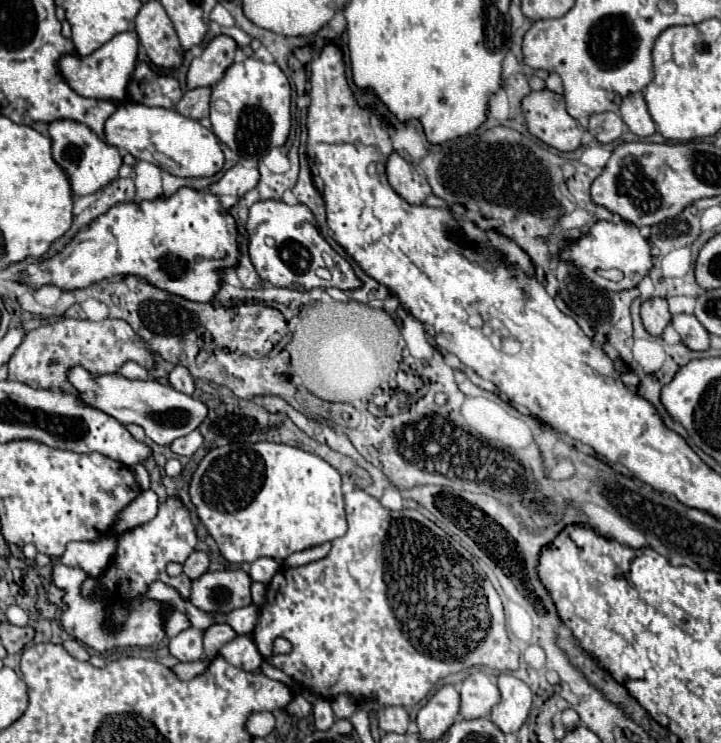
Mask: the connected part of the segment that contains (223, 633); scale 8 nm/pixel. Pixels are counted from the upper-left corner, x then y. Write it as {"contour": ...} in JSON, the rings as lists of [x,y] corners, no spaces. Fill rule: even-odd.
{"contour":[[[211,625],[211,629],[207,629],[203,645],[205,645],[205,657],[211,659],[215,657],[215,653],[233,637],[237,637],[237,633],[229,627],[229,625]]]}

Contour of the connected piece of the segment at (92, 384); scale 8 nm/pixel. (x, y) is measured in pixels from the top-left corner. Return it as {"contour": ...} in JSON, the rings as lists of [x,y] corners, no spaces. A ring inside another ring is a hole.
{"contour":[[[77,365],[67,371],[67,381],[75,387],[79,401],[111,415],[123,425],[133,423],[143,427],[145,435],[157,445],[169,445],[173,439],[191,433],[201,425],[203,417],[207,415],[207,407],[199,399],[187,397],[155,379],[147,379],[147,381],[127,379],[121,373],[97,375]]]}

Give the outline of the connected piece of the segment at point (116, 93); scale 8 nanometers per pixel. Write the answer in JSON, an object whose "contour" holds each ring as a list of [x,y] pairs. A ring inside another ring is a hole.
{"contour":[[[125,31],[115,35],[107,45],[97,49],[95,53],[81,57],[81,55],[67,55],[61,61],[63,77],[67,77],[67,83],[83,97],[95,97],[95,99],[111,99],[115,103],[123,103],[127,95],[127,85],[131,81],[131,75],[137,65],[137,51],[139,51],[139,37],[135,31]]]}

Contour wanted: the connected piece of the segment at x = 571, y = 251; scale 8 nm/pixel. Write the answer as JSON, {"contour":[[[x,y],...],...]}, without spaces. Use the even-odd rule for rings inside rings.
{"contour":[[[599,221],[591,227],[587,235],[579,239],[579,243],[571,245],[561,253],[563,259],[571,259],[585,277],[595,281],[599,287],[609,289],[609,291],[625,291],[633,289],[641,283],[641,279],[649,273],[653,267],[653,255],[651,255],[651,243],[645,239],[637,227],[631,227],[627,223],[607,223]],[[609,269],[619,269],[623,273],[621,281],[611,281],[603,273]]]}

